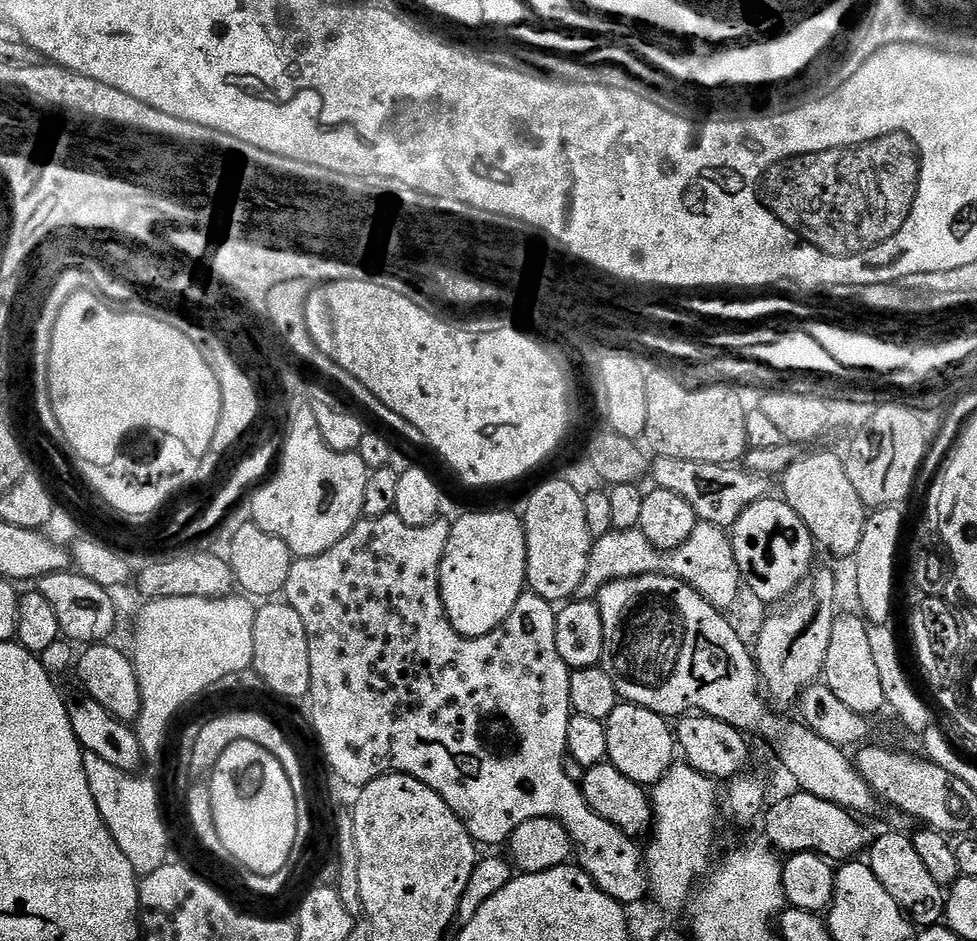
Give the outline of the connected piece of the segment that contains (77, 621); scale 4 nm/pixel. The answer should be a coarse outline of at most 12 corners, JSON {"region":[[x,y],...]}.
{"region":[[76,570],[38,581],[80,646],[116,628],[113,593]]}

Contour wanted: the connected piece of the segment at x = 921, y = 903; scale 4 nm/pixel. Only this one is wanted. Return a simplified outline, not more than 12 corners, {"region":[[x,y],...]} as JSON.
{"region":[[911,835],[871,841],[868,867],[913,925],[945,919],[945,889]]}

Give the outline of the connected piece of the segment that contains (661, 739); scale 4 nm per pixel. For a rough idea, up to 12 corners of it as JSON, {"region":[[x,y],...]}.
{"region":[[617,703],[604,729],[607,763],[656,785],[677,759],[673,725]]}

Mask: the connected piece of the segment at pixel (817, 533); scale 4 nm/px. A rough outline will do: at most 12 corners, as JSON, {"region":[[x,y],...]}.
{"region":[[801,455],[784,499],[832,556],[855,557],[870,515],[844,456]]}

